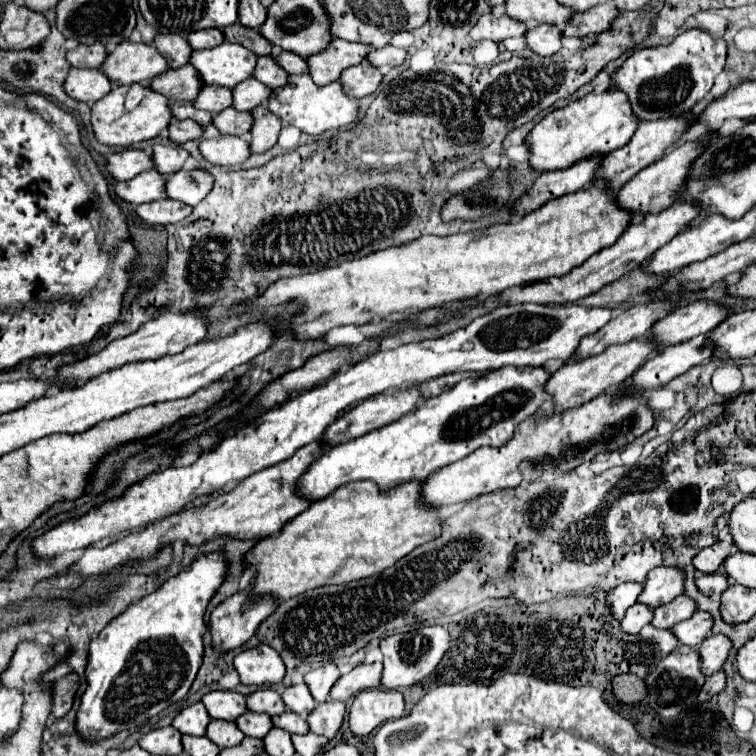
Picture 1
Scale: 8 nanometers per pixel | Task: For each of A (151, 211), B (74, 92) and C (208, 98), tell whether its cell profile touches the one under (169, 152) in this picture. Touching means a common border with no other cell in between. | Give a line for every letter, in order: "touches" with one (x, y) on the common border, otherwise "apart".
A: apart
B: apart
C: apart

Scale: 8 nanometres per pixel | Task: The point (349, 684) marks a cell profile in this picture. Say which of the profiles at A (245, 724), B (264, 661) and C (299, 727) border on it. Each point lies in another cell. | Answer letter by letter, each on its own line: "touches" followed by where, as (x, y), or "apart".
A: apart
B: apart
C: apart

